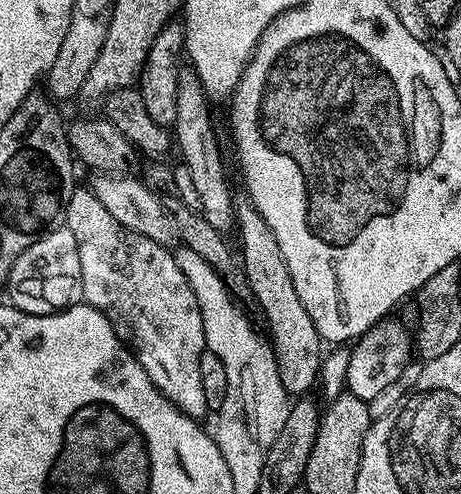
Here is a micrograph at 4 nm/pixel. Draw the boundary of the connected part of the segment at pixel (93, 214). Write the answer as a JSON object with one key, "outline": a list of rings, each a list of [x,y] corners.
{"outline":[[[74,186],[71,201],[67,205],[64,226],[75,233],[75,245],[79,245],[79,269],[84,302],[101,311],[111,321],[121,342],[136,355],[145,371],[162,392],[186,415],[201,417],[206,414],[203,397],[203,381],[199,381],[199,361],[207,349],[203,333],[203,317],[199,313],[199,301],[191,293],[191,285],[177,264],[177,255],[170,248],[161,247],[155,241],[119,225],[115,217],[103,205],[100,196],[88,186]]]}

